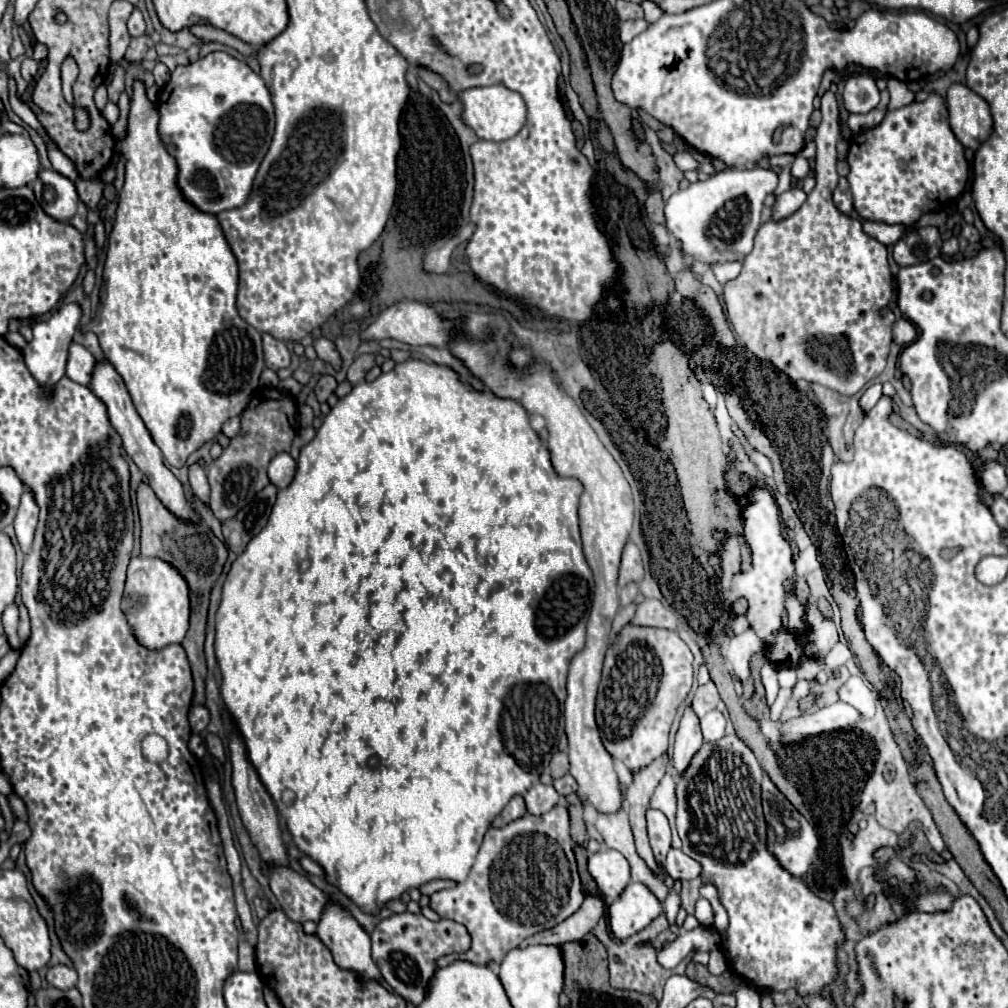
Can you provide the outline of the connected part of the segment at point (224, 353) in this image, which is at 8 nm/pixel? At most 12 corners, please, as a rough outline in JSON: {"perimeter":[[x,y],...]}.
{"perimeter":[[133,83],[91,321],[183,465],[253,397],[261,333]]}

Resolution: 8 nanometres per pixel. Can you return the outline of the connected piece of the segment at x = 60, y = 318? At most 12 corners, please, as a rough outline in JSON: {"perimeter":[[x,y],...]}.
{"perimeter":[[61,305],[33,327],[23,349],[47,395],[65,377],[79,305]]}

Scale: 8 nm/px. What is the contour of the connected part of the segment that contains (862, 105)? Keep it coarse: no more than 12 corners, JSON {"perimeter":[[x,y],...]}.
{"perimeter":[[855,75],[845,83],[847,113],[869,113],[879,105],[873,77]]}

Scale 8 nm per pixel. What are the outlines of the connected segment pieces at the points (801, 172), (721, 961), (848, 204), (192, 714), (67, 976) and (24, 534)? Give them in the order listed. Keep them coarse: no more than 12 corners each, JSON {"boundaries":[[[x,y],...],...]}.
{"boundaries":[[[797,157],[791,165],[795,179],[805,179],[809,163],[805,157]],[[718,950],[710,953],[707,968],[716,976],[727,970]],[[839,179],[833,191],[835,207],[851,215],[853,199],[845,179]],[[193,703],[189,723],[195,727],[209,725],[209,709]],[[53,965],[47,981],[57,989],[77,985],[77,971]],[[31,489],[21,495],[15,533],[23,553],[33,543],[39,507]]]}

